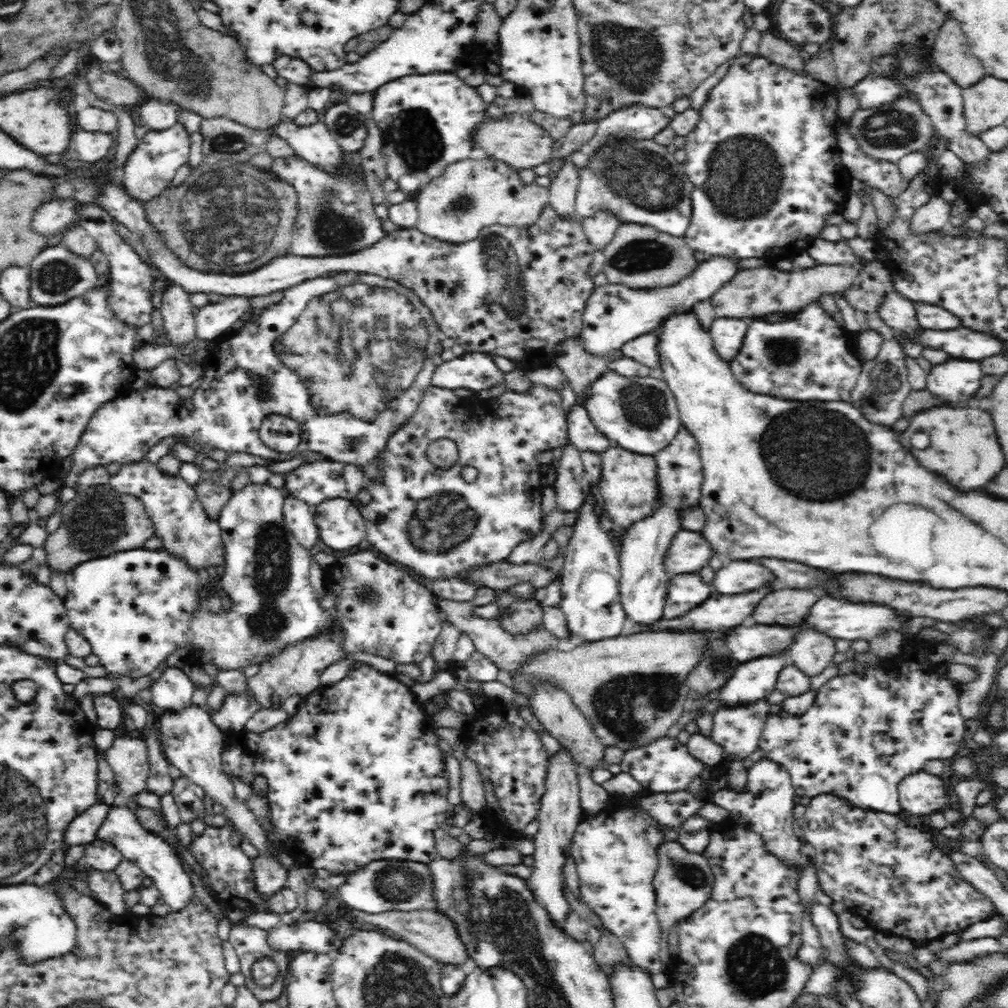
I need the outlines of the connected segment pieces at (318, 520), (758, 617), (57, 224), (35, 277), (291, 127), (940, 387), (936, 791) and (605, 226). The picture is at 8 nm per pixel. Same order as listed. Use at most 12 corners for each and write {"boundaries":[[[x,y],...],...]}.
{"boundaries":[[[334,498],[312,511],[319,538],[344,552],[366,544],[355,503]],[[764,594],[743,622],[797,623],[820,596]],[[55,196],[36,210],[32,227],[50,236],[78,221],[76,198]],[[60,244],[32,258],[33,306],[64,304],[102,282]],[[279,120],[267,132],[333,169],[341,148],[323,122]],[[949,358],[925,371],[923,390],[944,407],[970,408],[985,375]],[[923,770],[898,786],[900,806],[929,815],[951,808],[949,783]],[[600,212],[579,219],[589,245],[604,253],[620,222]]]}

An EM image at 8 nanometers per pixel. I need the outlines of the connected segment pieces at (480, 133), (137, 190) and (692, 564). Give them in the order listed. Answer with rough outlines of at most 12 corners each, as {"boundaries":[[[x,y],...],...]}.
{"boundaries":[[[521,113],[484,116],[471,150],[517,169],[546,162],[556,147]],[[180,121],[149,130],[115,182],[149,204],[187,164],[191,134]],[[684,530],[672,542],[666,567],[698,573],[714,555],[702,533]]]}

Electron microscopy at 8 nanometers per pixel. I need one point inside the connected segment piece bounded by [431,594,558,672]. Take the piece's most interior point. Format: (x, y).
(488, 636)

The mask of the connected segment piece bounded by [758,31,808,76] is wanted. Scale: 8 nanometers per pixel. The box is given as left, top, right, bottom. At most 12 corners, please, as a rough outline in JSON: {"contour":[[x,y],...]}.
{"contour":[[774,31],[762,35],[758,55],[800,76],[806,62]]}

